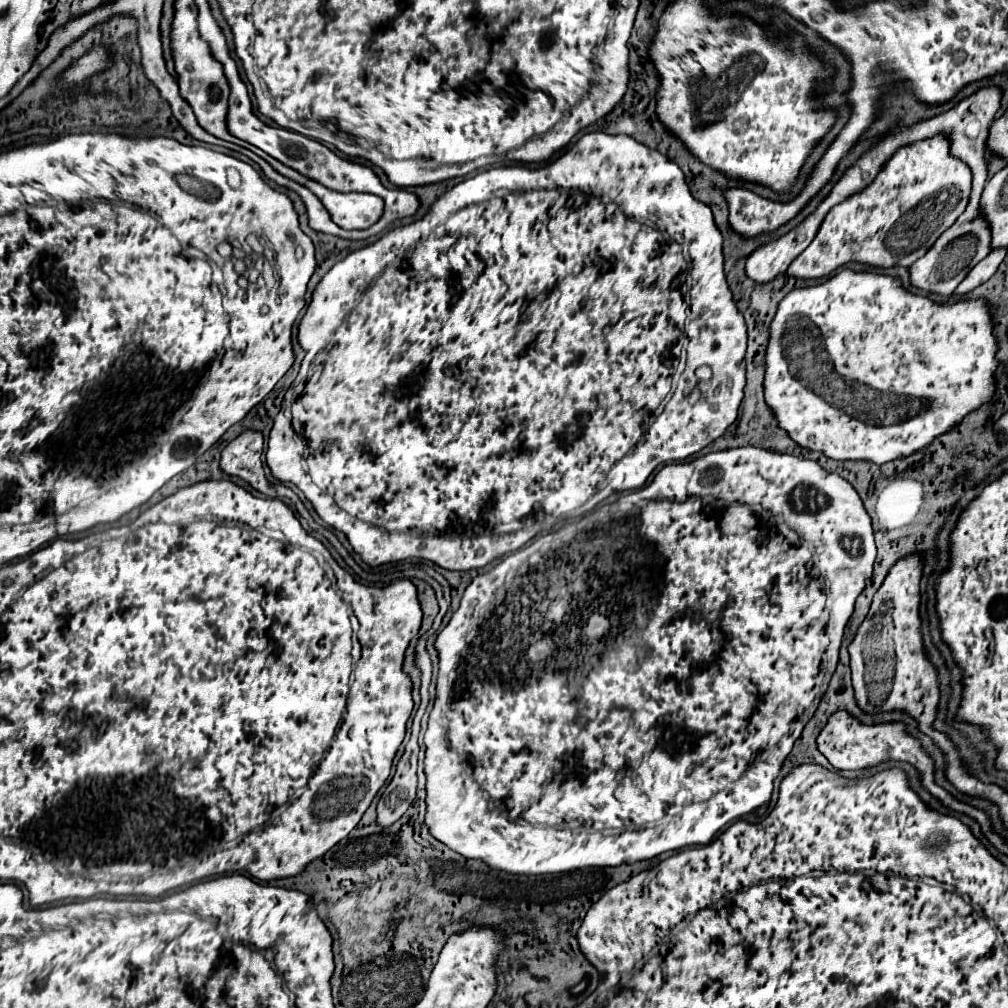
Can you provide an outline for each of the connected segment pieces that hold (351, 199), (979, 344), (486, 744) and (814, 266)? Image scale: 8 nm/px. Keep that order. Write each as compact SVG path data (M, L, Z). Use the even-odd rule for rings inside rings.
M261 150L257 154L263 156L275 170L279 170L279 174L283 174L295 182L303 182L303 186L307 186L323 202L331 220L345 230L369 228L383 214L383 200L379 196L373 196L373 194L339 194L335 190L327 190L327 188L319 186L319 182L311 182L309 178L295 174L295 170L287 170L287 166L279 164L279 160L263 154Z
M841 268L837 274L827 278L821 284L807 286L807 288L793 288L777 306L775 320L771 320L769 326L769 344L765 348L765 380L763 380L763 392L765 392L765 404L773 412L773 418L777 420L777 426L787 432L789 438L793 438L795 444L801 448L809 448L815 452L821 452L823 456L831 460L865 460L873 464L887 464L897 458L911 456L913 452L919 452L933 444L935 438L949 432L951 428L957 428L963 418L977 410L981 404L987 404L991 400L991 394L995 394L995 370L999 366L997 354L997 342L993 336L993 320L989 312L989 304L985 300L963 300L961 304L937 304L925 296L917 296L903 288L903 282L899 276L889 274L875 274L875 272L857 272L853 268ZM871 392L879 392L881 396L905 396L905 420L873 420L871 414L877 406L871 402Z
M753 446L711 452L693 462L667 464L655 474L649 486L618 497L613 494L599 504L595 502L595 509L585 514L585 518L543 534L533 544L523 546L525 550L505 556L495 568L475 576L461 598L461 606L433 644L441 662L437 698L425 732L425 824L429 834L451 850L465 858L479 858L495 870L509 874L553 874L587 866L633 864L669 850L703 846L731 820L751 812L763 814L771 802L773 782L779 776L783 760L829 686L855 600L873 576L877 548L871 518L859 494L839 474L823 470L813 460ZM447 686L451 686L449 710L447 702L443 702Z
M935 134L915 144L907 144L883 164L883 170L867 188L859 190L859 194L851 194L851 198L845 198L839 202L839 206L833 206L825 214L819 226L819 234L815 234L807 250L803 250L803 254L791 262L789 274L793 278L821 278L851 260L869 262L881 268L911 266L965 212L969 194L971 170L963 160L951 154L951 142L945 134Z

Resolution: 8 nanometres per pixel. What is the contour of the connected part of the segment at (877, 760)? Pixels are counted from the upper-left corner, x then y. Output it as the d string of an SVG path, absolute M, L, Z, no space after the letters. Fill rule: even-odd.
M841 710L841 712L835 712L827 720L825 728L821 730L821 734L817 738L817 744L819 744L819 752L837 770L859 770L859 768L877 766L885 760L901 760L901 762L909 762L921 774L923 786L929 792L935 788L935 784L933 784L933 760L929 758L929 754L925 750L919 748L919 742L915 738L905 734L903 724L863 726L851 714Z

